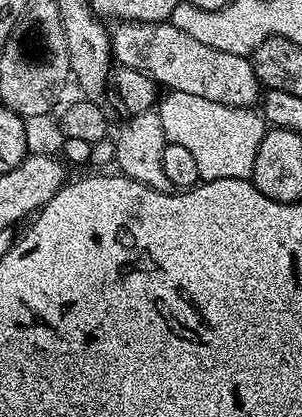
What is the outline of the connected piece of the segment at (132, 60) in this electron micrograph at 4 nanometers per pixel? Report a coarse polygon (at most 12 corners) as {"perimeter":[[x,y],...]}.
{"perimeter":[[120,21],[118,65],[166,89],[250,109],[261,85],[246,55],[172,22]]}

